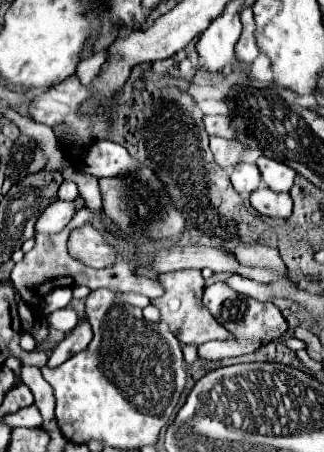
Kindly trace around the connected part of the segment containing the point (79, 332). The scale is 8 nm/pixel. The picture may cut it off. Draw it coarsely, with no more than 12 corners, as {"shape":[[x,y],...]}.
{"shape":[[81,321],[51,351],[47,365],[59,367],[93,339],[89,321]]}

